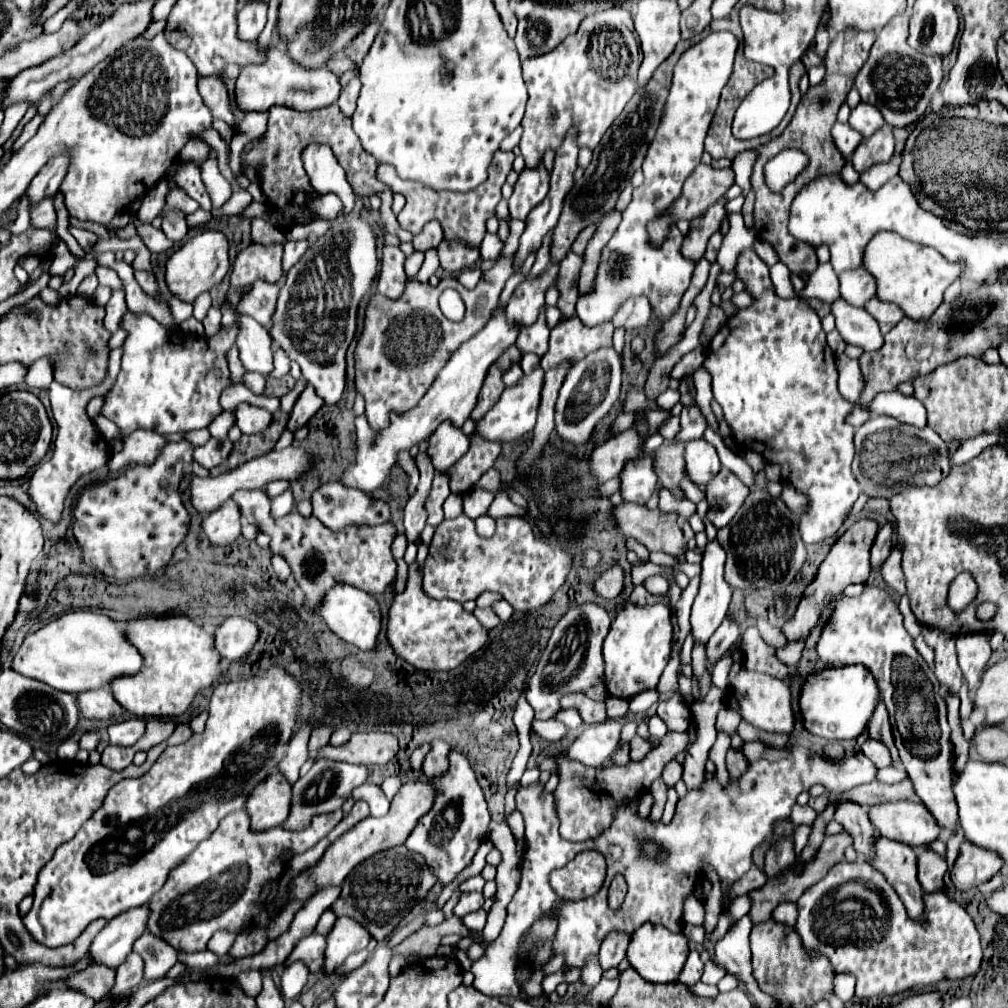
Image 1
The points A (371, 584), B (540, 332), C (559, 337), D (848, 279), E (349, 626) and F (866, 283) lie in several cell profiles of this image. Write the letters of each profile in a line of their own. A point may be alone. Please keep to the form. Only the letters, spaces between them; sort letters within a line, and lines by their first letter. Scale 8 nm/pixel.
A
B
C
D F
E

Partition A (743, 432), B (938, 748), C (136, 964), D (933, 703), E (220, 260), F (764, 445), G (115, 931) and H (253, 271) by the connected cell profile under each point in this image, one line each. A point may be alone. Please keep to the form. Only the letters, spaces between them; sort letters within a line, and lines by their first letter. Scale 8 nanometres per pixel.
A F
B D
C
E
G
H

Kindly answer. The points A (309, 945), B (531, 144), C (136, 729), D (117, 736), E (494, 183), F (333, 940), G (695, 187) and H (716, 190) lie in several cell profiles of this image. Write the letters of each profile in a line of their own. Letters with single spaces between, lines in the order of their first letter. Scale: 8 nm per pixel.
A
B
C D
E
F
G H

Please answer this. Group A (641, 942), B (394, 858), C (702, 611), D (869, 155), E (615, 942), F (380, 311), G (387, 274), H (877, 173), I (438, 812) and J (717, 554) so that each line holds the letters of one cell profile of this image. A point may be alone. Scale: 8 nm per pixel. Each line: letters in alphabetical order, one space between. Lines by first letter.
A
B
C J
D
E
F
G
H
I

